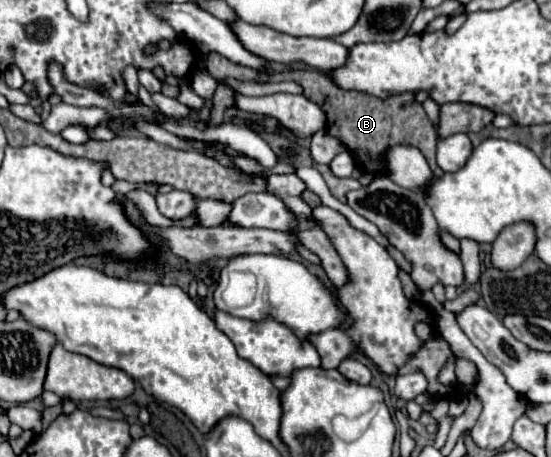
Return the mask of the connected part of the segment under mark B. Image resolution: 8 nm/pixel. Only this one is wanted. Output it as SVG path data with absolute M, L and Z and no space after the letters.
M209 53L207 57L207 71L217 79L217 91L215 91L215 107L217 109L227 109L227 107L235 107L235 97L239 95L233 87L229 87L227 83L223 83L225 79L239 79L239 81L257 81L257 83L281 83L281 81L295 81L303 87L303 95L317 103L325 115L327 115L327 123L325 123L325 131L329 135L333 135L335 139L339 139L347 151L353 153L355 157L355 165L359 167L359 171L363 171L365 175L371 177L379 177L379 175L387 175L387 149L395 147L395 145L411 145L417 147L431 171L441 177L443 171L437 167L435 163L435 149L437 149L437 133L435 133L435 125L429 121L429 117L425 115L423 107L419 103L413 101L413 93L403 93L403 95L393 95L389 99L377 99L373 95L367 93L359 93L359 91L345 91L341 87L337 87L327 73L311 69L311 67L299 67L299 69L291 69L285 73L263 73L263 71L255 71L249 67L241 67L231 63L229 59L225 59L219 53Z

